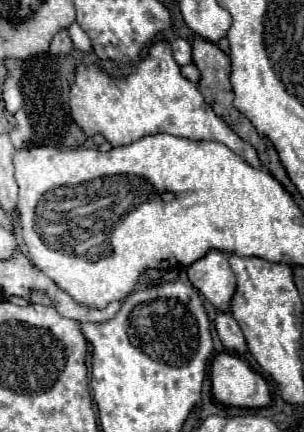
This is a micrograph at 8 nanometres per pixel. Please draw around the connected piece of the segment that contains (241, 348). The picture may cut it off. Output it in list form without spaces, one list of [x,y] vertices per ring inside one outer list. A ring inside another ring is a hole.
[[[219,313],[215,319],[215,329],[217,329],[219,339],[225,345],[225,349],[235,351],[235,353],[247,353],[247,341],[243,337],[241,327],[231,317],[231,313]]]

